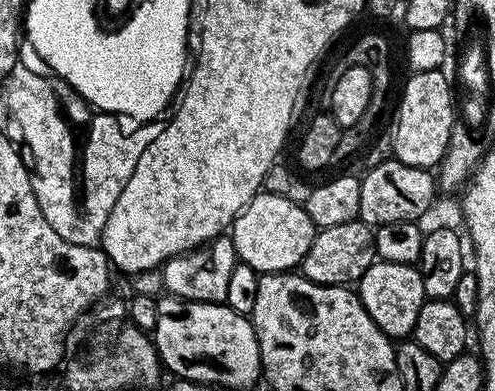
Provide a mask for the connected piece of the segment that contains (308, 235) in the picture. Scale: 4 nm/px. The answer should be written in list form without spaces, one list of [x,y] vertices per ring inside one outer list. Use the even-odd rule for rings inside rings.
[[[259,192],[233,220],[231,237],[237,257],[256,270],[258,275],[296,271],[318,232],[304,205],[291,199],[283,194]]]

